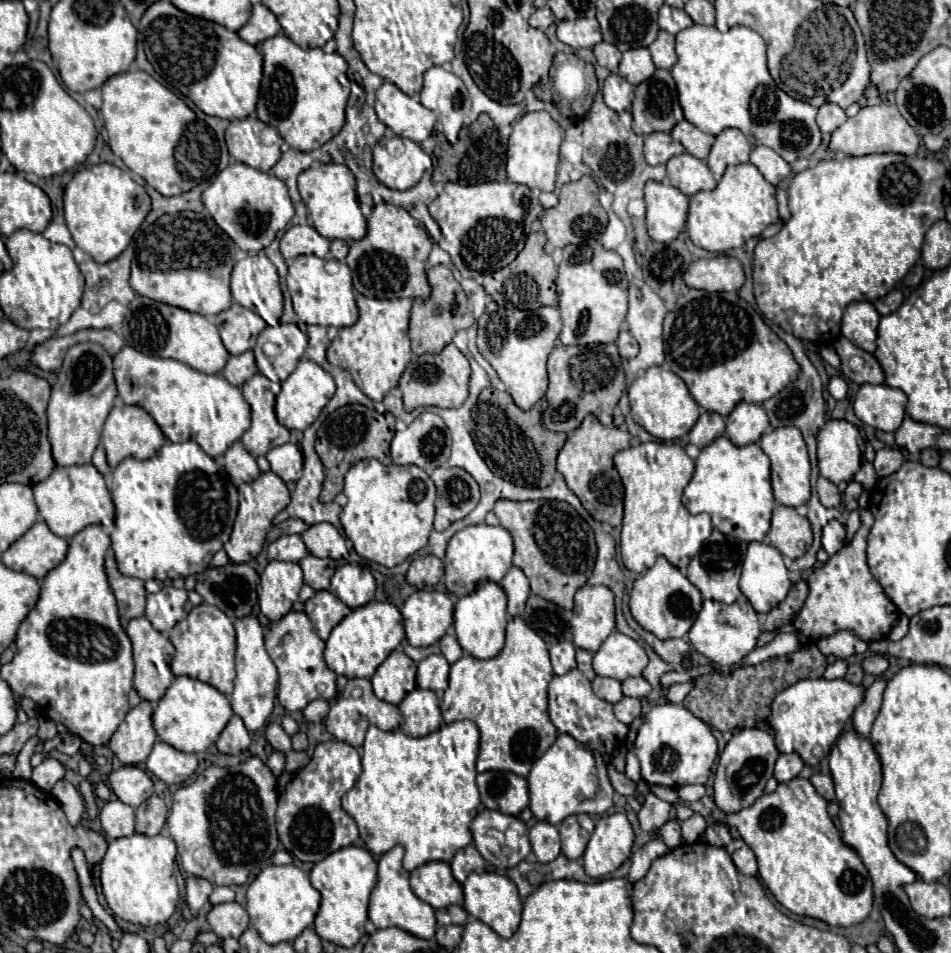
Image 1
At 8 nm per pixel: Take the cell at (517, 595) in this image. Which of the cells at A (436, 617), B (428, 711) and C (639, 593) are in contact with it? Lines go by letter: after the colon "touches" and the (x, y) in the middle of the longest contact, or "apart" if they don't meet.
A: apart
B: apart
C: apart

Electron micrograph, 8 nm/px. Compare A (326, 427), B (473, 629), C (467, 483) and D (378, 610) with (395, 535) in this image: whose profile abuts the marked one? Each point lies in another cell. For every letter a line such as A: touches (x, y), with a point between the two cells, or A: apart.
A: touches (356, 463)
B: apart
C: touches (435, 498)
D: apart

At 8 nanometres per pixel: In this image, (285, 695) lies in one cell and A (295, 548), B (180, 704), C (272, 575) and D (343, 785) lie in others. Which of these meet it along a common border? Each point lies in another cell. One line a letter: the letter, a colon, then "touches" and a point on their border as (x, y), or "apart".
A: apart
B: apart
C: touches (278, 619)
D: apart

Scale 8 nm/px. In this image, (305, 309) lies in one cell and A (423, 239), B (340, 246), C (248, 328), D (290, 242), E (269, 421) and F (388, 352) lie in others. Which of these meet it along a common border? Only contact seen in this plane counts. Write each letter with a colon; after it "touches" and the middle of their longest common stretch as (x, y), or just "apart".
A: touches (351, 276)
B: touches (336, 259)
C: apart
D: touches (308, 254)
E: apart
F: touches (358, 313)

